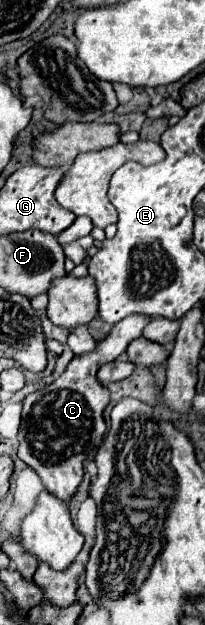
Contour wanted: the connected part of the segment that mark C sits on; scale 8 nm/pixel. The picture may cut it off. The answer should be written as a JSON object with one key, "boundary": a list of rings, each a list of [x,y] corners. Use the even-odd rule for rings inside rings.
{"boundary":[[[132,314],[124,318],[102,342],[98,342],[94,352],[76,356],[60,378],[24,398],[22,424],[18,430],[18,458],[34,468],[44,488],[62,502],[70,502],[76,494],[84,478],[84,460],[94,448],[100,448],[106,434],[104,408],[108,406],[108,390],[96,380],[96,372],[102,364],[112,362],[126,352],[128,344],[142,336],[142,328],[148,326],[148,320],[152,320],[152,316]]]}

